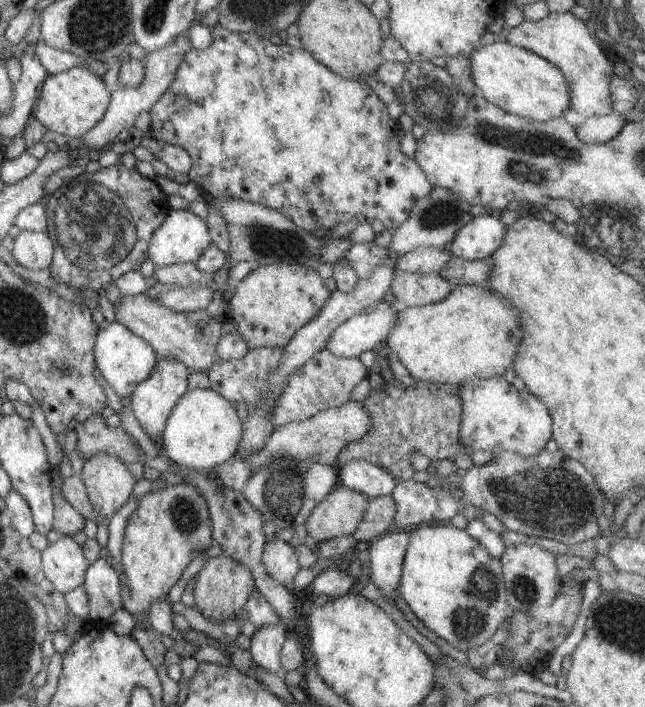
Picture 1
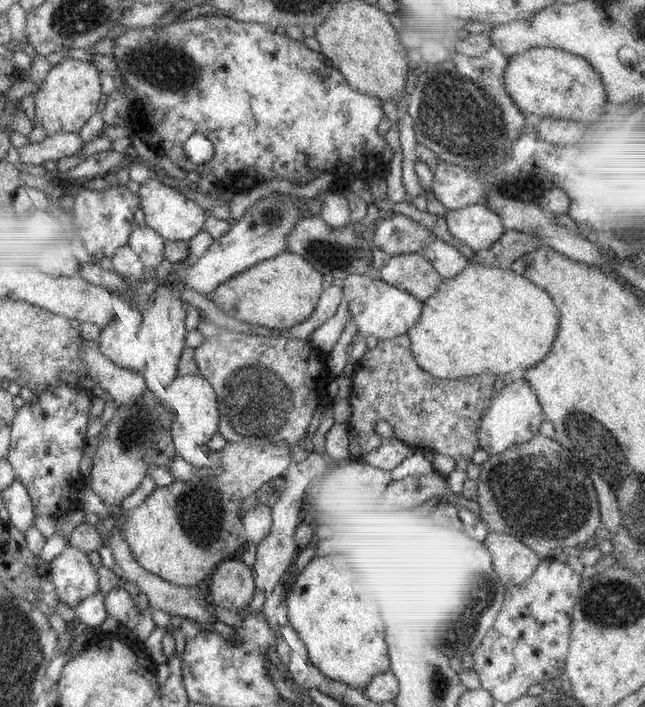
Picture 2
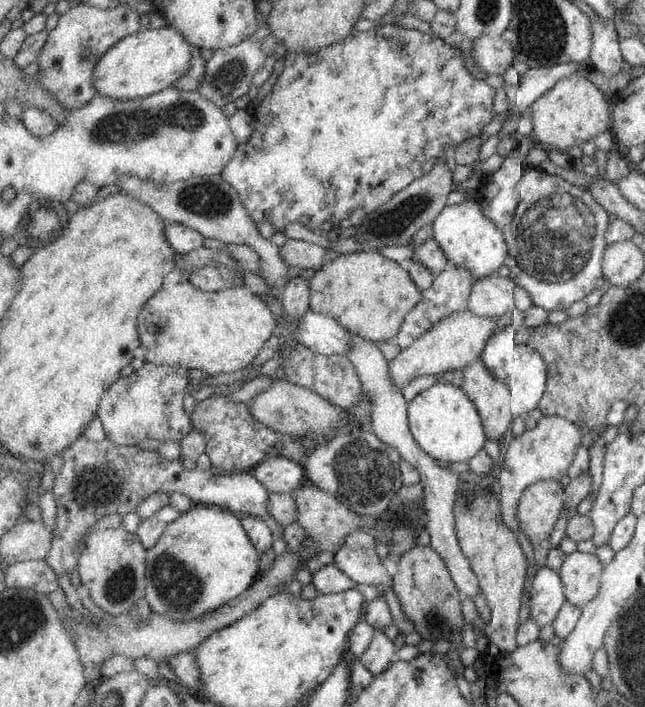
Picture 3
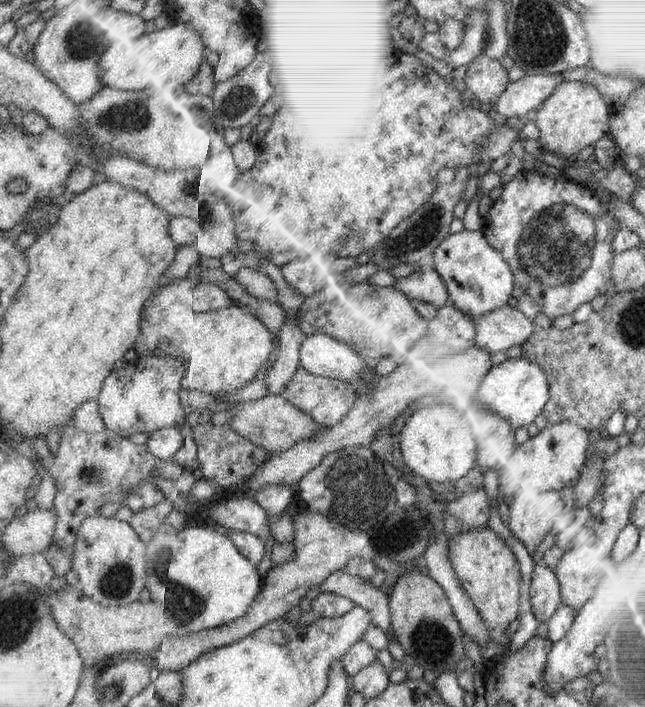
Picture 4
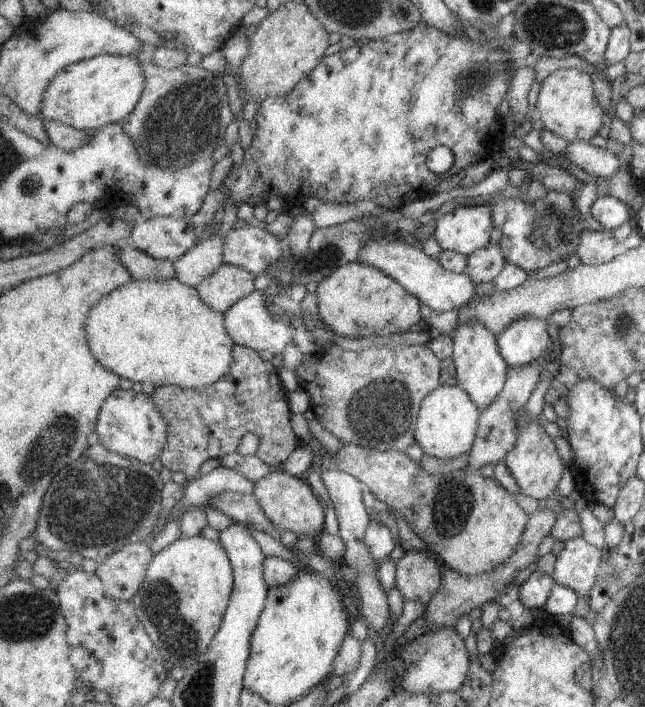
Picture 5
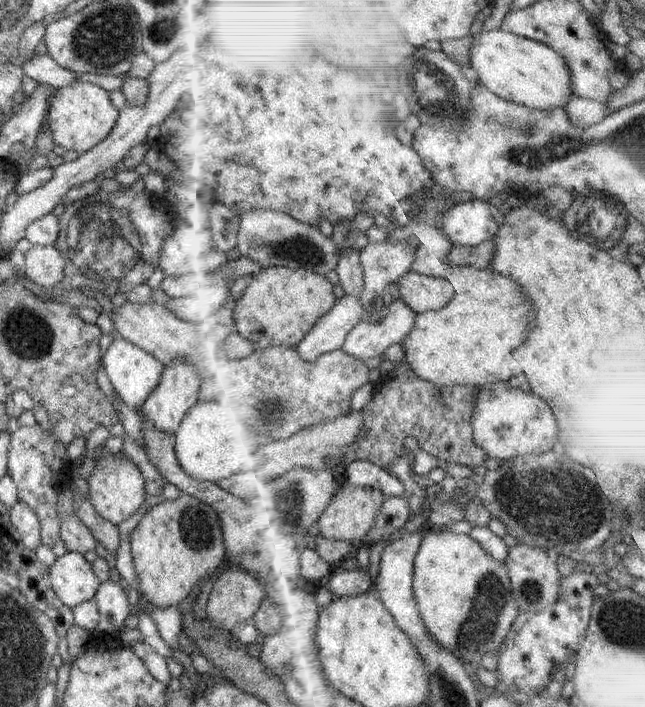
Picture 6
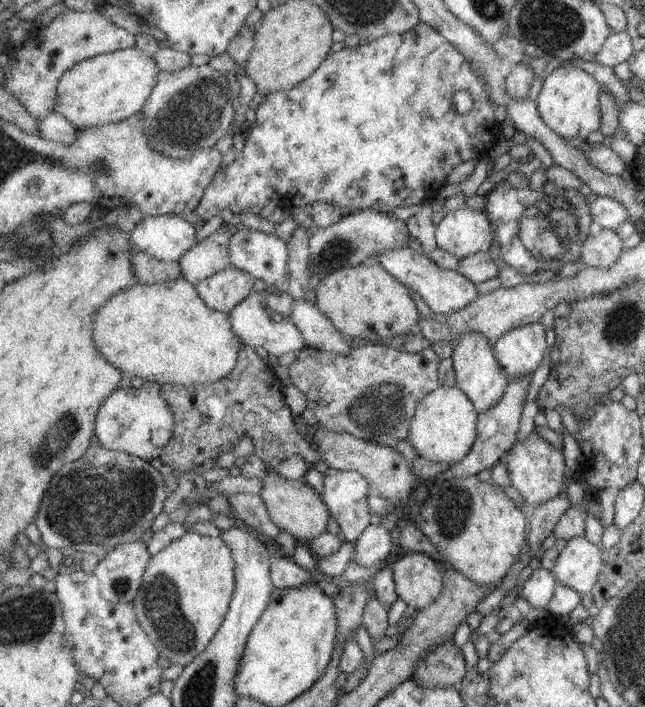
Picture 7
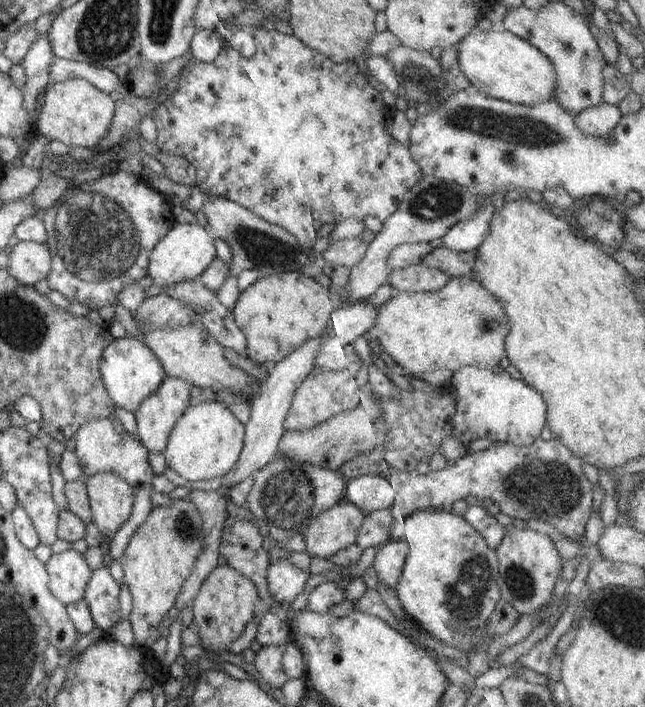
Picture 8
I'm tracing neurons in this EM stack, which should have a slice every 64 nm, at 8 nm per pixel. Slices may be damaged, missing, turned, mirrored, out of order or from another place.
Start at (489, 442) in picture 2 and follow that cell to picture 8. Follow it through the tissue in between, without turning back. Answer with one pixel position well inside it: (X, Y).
(488, 405)

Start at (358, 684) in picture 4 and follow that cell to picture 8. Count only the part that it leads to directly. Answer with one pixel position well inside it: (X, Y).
(267, 661)

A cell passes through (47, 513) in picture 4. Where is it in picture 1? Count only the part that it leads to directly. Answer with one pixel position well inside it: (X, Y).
(629, 556)

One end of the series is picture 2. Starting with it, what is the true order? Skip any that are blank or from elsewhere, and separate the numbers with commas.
2, 5, 7, 6, 1, 8, 3, 4

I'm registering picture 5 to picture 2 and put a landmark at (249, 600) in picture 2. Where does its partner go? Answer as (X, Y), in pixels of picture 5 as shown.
(402, 589)

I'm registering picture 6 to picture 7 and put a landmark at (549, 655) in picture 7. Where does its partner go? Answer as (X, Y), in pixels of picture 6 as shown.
(103, 670)

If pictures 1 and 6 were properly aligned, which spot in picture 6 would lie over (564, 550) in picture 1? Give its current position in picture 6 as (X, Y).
(570, 553)

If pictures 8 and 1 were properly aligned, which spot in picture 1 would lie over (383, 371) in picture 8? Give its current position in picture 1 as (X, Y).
(387, 381)

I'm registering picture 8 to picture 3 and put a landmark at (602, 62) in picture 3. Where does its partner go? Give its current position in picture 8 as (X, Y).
(45, 61)

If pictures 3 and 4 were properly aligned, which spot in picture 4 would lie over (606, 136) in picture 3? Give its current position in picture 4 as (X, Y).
(610, 143)

